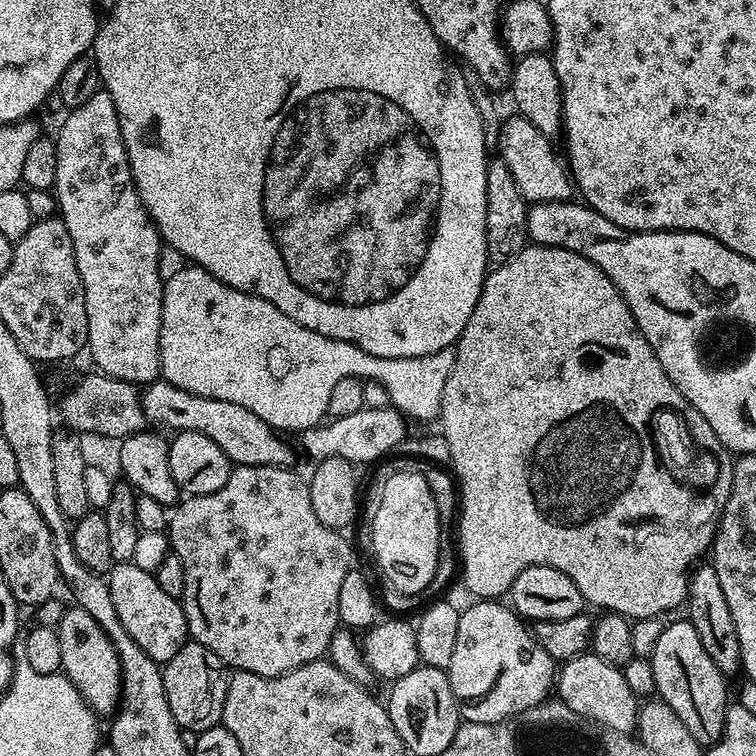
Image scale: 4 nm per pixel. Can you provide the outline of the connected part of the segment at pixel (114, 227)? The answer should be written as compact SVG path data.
M101 90L71 109L54 139L58 154L54 195L59 219L70 230L84 287L87 355L92 355L103 375L147 386L160 376L164 281L158 274L158 254L162 241L132 180L110 94Z

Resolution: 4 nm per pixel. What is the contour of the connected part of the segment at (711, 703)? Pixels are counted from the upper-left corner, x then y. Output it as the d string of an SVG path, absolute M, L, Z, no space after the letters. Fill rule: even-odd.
M681 618L665 626L650 659L659 699L665 700L670 710L686 722L686 730L702 746L715 744L724 729L724 713L730 704L728 688L724 685L726 677L710 662L710 654L706 654L706 646L702 646L691 620Z

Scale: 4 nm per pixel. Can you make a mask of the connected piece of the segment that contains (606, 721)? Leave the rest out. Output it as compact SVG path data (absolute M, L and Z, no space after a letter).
M591 650L582 652L578 656L572 656L569 660L559 665L558 675L554 681L555 691L561 704L570 706L570 710L577 712L579 716L586 716L594 724L601 728L608 728L611 732L631 733L636 726L636 714L638 711L638 697L632 693L630 686L626 686L626 678L623 671L617 665L598 658Z

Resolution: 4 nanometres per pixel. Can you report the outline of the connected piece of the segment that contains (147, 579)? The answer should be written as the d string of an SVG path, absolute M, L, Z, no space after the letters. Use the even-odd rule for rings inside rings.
M116 562L108 569L106 579L110 586L110 598L114 598L114 610L126 626L126 634L150 654L157 662L174 658L178 650L189 639L188 623L184 617L184 605L180 600L170 598L170 594L158 586L155 575L146 570L138 570L131 562Z

